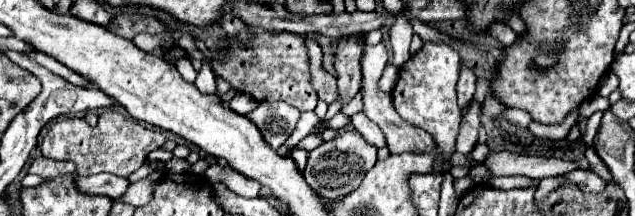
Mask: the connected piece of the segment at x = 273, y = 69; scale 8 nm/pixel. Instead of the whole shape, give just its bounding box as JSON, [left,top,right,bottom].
[213,27,317,111]

